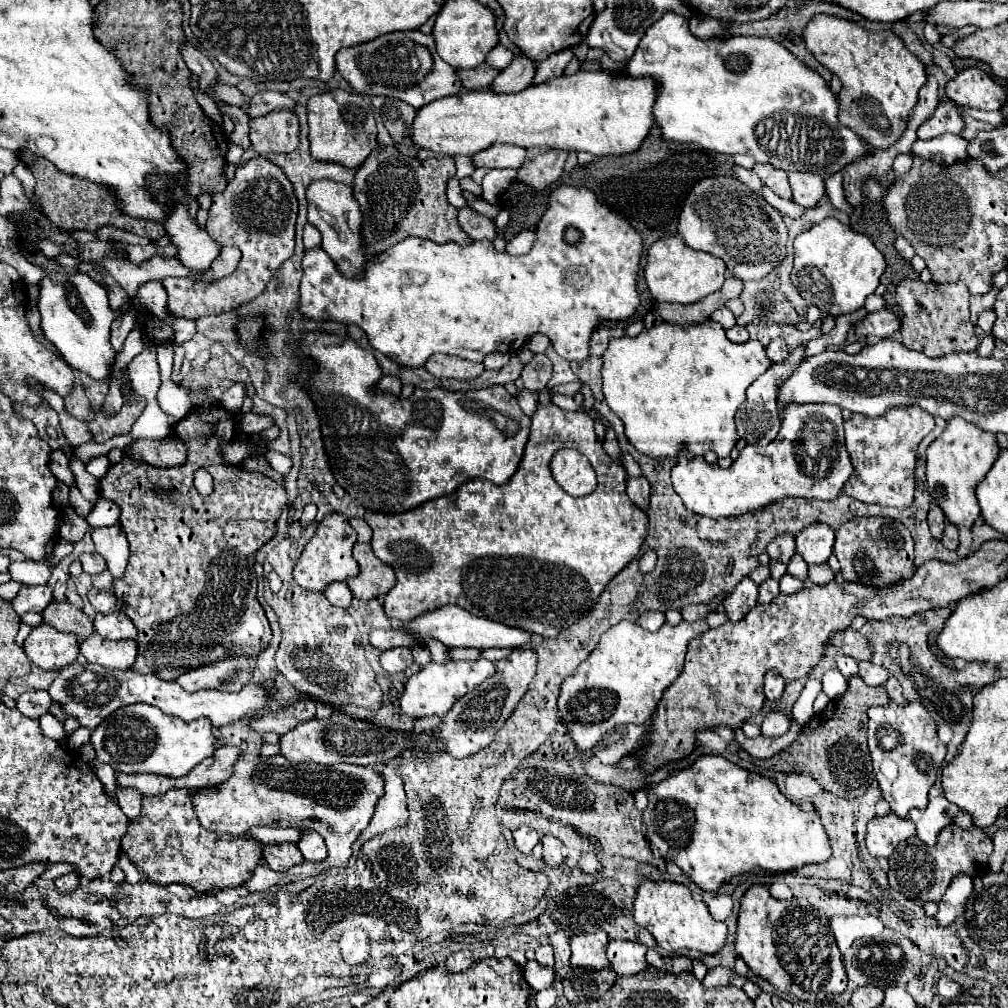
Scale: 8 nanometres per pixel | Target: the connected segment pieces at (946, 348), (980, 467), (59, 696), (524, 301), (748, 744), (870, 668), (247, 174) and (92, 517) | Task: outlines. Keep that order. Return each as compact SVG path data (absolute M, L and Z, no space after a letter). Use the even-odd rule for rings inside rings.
M903 281L897 287L895 299L903 311L901 335L907 349L919 351L927 357L945 357L951 353L973 353L977 349L975 327L969 321L969 291L963 283L935 285L915 281Z
M959 417L949 419L945 431L927 447L927 487L951 523L971 527L979 517L975 487L989 473L997 455L999 445L995 435Z
M73 663L63 667L53 683L49 685L47 693L51 695L53 703L59 703L61 709L65 711L67 717L75 717L81 727L95 729L105 717L109 717L113 711L125 705L133 703L147 703L153 707L159 707L165 715L173 715L183 719L185 723L191 723L199 717L211 719L213 727L223 727L229 725L241 717L251 715L255 709L263 709L271 697L271 691L265 689L259 683L249 683L243 687L239 693L227 693L227 691L197 691L197 693L187 693L179 683L175 681L163 681L155 675L141 675L133 669L125 671L111 671L95 663Z
M557 187L549 195L549 209L537 227L533 249L521 257L497 253L491 241L473 241L469 247L461 247L457 243L437 245L427 239L409 237L389 247L389 255L371 257L363 265L363 273L349 279L323 249L309 249L303 257L299 313L313 321L333 319L341 325L361 327L371 347L401 367L421 367L435 353L457 355L469 361L483 361L493 351L517 353L533 333L547 335L561 357L581 361L589 357L589 337L597 323L629 319L637 311L641 255L639 233L601 205L591 189ZM571 227L581 233L575 245L565 241L565 231Z
M793 721L789 733L785 733L781 737L765 737L765 735L759 735L757 739L747 739L742 732L742 728L735 728L733 731L735 741L737 741L740 747L743 747L749 755L761 759L761 757L771 757L771 755L783 751L785 747L789 747L791 741L795 741L795 737L799 735L799 729L801 729L801 725L797 725Z
M859 661L859 677L861 677L867 685L879 687L879 685L883 685L883 683L887 681L889 673L887 673L883 667L879 667L879 665L871 663L871 661Z
M253 157L237 167L235 177L229 181L223 193L211 195L213 203L209 209L205 231L221 247L237 247L241 251L239 267L233 275L219 283L203 283L193 279L165 277L161 285L167 291L167 311L175 317L197 319L203 315L219 315L225 311L239 309L257 295L263 293L267 281L275 275L283 261L293 255L295 245L295 219L297 199L293 187L279 167L263 157ZM291 203L291 215L289 215Z
M97 499L97 503L93 505L93 509L89 511L89 515L85 517L85 521L91 527L105 527L105 525L115 525L119 519L119 507L111 501L105 499Z

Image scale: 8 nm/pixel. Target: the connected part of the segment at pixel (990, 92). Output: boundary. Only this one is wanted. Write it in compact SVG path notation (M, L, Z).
M977 67L963 69L945 85L945 97L951 103L981 111L997 111L1005 103L1005 95L1007 91Z

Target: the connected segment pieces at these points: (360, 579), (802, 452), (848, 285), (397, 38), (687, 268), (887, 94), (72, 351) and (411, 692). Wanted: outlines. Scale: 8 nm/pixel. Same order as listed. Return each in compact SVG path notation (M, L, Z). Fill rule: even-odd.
M355 543L353 557L359 563L359 575L347 579L347 585L357 599L375 599L385 595L395 585L395 573L389 565L371 553L369 543Z
M791 403L783 411L779 435L767 447L745 445L727 469L721 469L717 463L707 463L703 457L687 459L687 455L679 455L671 479L689 511L707 517L731 517L759 511L783 497L835 499L851 473L853 465L843 441L841 409L819 403Z
M829 217L803 231L793 241L795 265L791 271L791 283L799 295L819 307L823 315L845 315L863 307L867 295L871 295L885 271L885 257L873 245L867 235L855 233L847 225Z
M419 29L405 33L389 33L369 43L363 43L361 47L341 49L337 53L337 71L355 89L355 93L371 97L393 97L403 103L409 103L415 109L435 99L457 95L461 91L461 79L457 77L457 69L439 59L433 35L425 35ZM419 47L427 47L427 51L431 53L433 63L429 69L423 69L421 65Z
M679 235L659 239L647 251L647 265L645 265L645 281L655 297L655 301L667 303L697 303L699 299L719 291L725 281L725 263L719 257L713 257L703 251L689 249Z
M815 15L807 23L803 39L811 55L843 83L837 95L839 123L875 149L887 149L895 143L905 131L919 89L927 81L925 65L891 31L867 31L845 17Z
M21 249L25 259L45 271L45 279L39 281L39 299L37 307L41 311L41 329L45 337L59 349L63 359L93 379L105 379L111 373L111 365L115 361L115 351L109 343L109 327L115 319L115 313L109 307L105 289L95 283L87 273L75 273L71 277L63 275L61 265L55 259L47 259L39 249L25 251Z
M487 659L463 661L463 663L433 663L431 661L405 683L405 691L401 695L401 709L411 717L445 715L457 699L461 699L465 693L479 687L493 673L495 673L495 665Z

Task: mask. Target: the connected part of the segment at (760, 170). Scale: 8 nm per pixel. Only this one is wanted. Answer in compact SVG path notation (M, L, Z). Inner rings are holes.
M771 163L767 165L755 165L753 171L759 175L759 179L763 181L763 185L767 185L771 191L775 191L779 197L783 199L791 199L791 187L789 187L789 181L787 181L787 173L785 171L779 171L775 167L771 167Z

